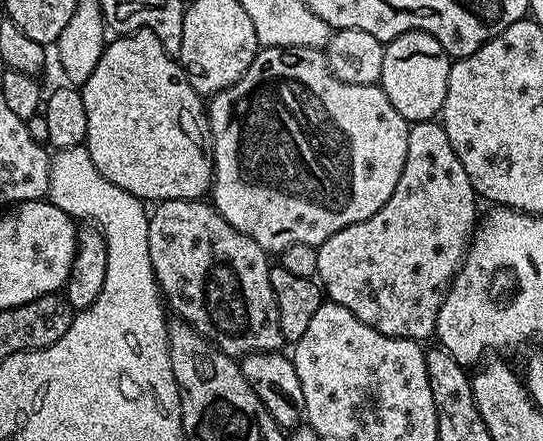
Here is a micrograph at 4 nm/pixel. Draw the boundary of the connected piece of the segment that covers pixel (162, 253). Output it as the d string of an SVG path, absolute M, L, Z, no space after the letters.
M164 200L157 205L158 209L150 212L150 225L148 226L148 254L152 258L152 266L154 267L154 276L158 279L158 286L161 295L164 297L165 303L168 305L169 311L173 313L177 319L185 320L199 332L199 334L210 341L211 344L217 346L221 352L241 358L248 355L249 352L277 352L283 347L282 331L280 330L280 318L276 310L276 298L272 294L272 282L270 281L271 261L268 262L268 253L263 250L259 244L252 242L252 238L248 238L244 234L240 234L240 230L236 230L232 226L228 226L225 218L214 209L213 203L203 202L202 200Z

